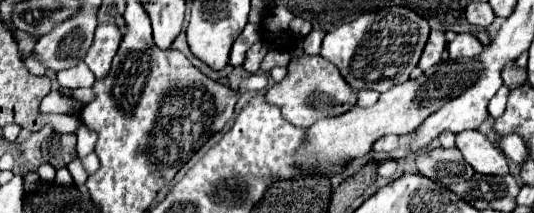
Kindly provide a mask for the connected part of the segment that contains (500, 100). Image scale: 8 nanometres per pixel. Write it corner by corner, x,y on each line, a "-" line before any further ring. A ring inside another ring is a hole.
502,85
502,89
498,89
498,93
492,97
492,101
490,101
490,105
488,105
488,111
490,111
490,115
492,115
494,119
504,113
508,93
510,93
510,89
508,89
506,85

